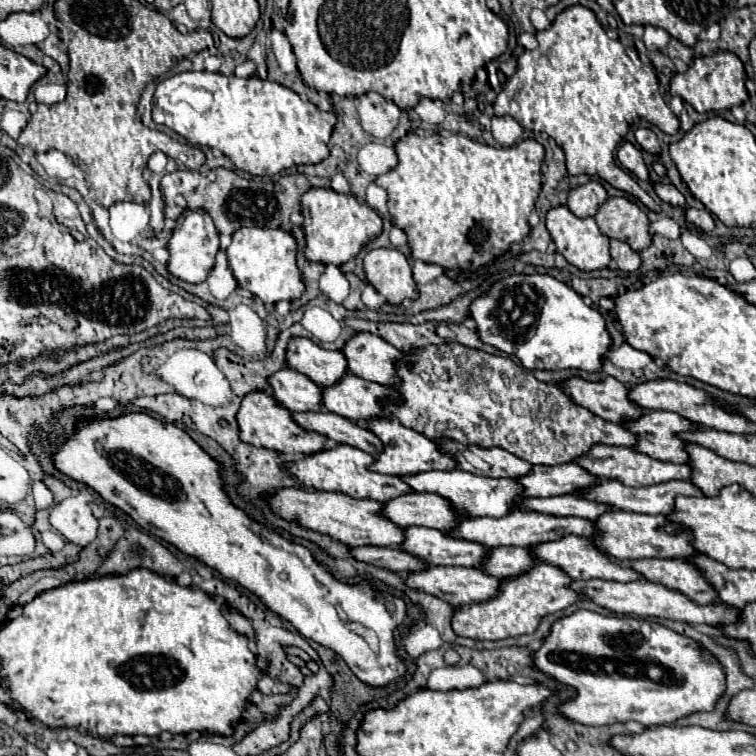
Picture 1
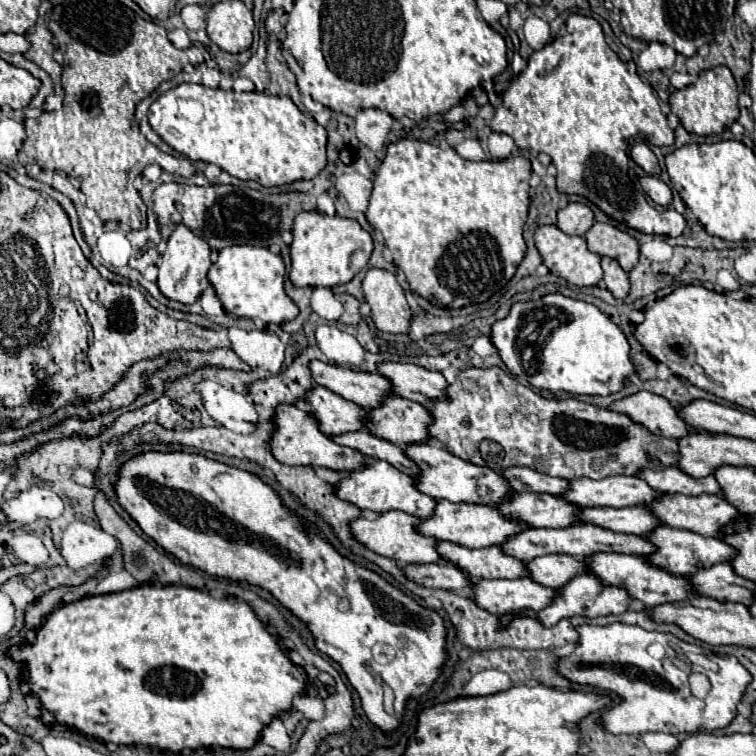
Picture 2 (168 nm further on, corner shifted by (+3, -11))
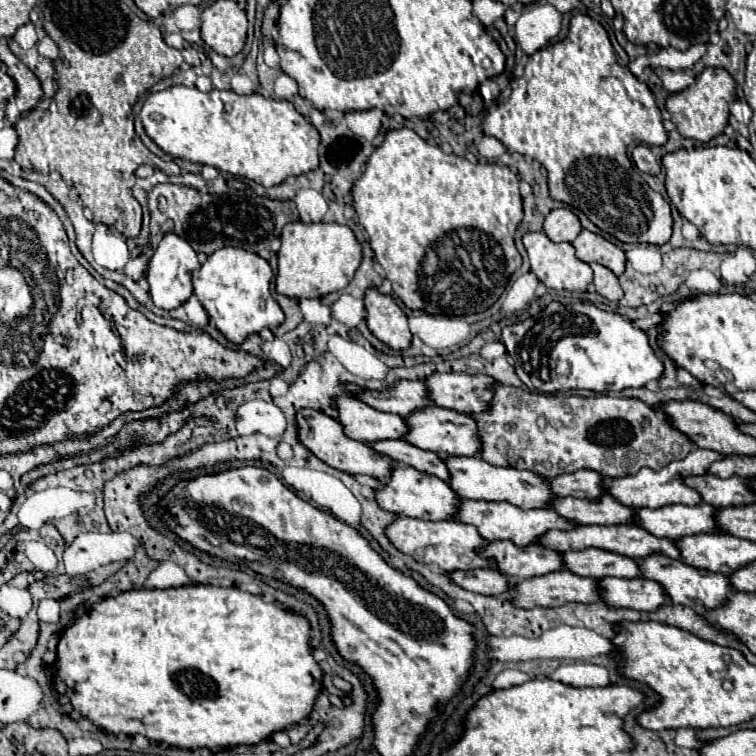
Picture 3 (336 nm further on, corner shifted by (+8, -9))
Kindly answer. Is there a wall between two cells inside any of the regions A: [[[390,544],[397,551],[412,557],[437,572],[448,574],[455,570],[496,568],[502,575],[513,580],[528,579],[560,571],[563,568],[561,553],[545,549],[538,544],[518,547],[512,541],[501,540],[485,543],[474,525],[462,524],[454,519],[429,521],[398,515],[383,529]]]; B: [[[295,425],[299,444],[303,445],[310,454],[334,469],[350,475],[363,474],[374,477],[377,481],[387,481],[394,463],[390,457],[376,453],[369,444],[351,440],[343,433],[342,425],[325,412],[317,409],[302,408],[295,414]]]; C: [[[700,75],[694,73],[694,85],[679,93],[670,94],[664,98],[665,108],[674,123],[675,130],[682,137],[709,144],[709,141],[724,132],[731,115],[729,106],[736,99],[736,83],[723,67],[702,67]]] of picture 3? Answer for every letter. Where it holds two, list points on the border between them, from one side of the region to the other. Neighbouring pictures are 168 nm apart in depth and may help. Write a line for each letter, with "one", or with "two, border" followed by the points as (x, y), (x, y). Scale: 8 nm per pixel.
A: two, border (486, 543), (477, 546), (474, 550), (483, 558), (491, 558), (495, 567)
B: one
C: one

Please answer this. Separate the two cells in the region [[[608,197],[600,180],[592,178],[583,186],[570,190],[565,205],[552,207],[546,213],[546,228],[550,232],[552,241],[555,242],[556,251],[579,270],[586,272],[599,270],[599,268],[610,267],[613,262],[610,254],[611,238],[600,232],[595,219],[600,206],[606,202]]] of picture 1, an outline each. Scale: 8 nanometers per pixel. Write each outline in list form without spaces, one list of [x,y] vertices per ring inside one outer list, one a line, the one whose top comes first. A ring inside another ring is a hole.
[[[592,178],[583,186],[577,186],[570,190],[566,204],[576,216],[595,217],[600,206],[606,202],[608,197],[609,195],[600,180]]]
[[[565,204],[550,208],[546,213],[545,223],[552,241],[555,242],[556,251],[572,266],[586,272],[611,266],[613,262],[610,254],[611,238],[600,232],[595,217],[576,216]]]

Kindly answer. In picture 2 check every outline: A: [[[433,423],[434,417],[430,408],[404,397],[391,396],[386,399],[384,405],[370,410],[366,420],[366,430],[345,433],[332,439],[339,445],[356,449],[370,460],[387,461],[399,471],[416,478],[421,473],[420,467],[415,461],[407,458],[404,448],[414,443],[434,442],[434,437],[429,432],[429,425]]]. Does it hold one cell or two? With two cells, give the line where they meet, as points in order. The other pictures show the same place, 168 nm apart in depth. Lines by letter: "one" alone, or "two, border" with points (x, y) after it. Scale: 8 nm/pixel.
A: two, border (366, 430), (386, 438), (403, 448)

